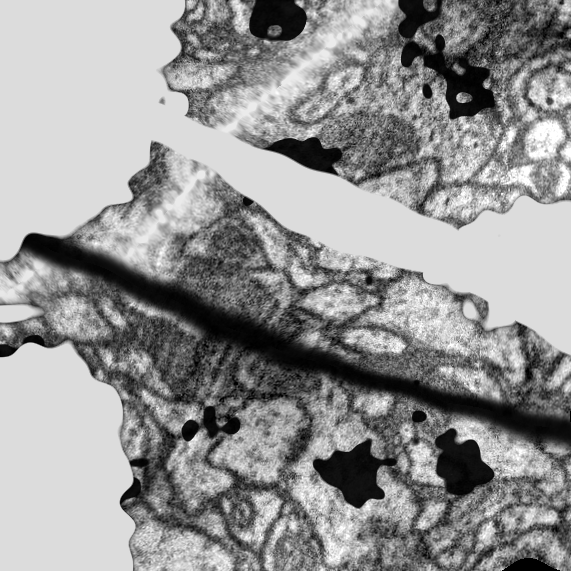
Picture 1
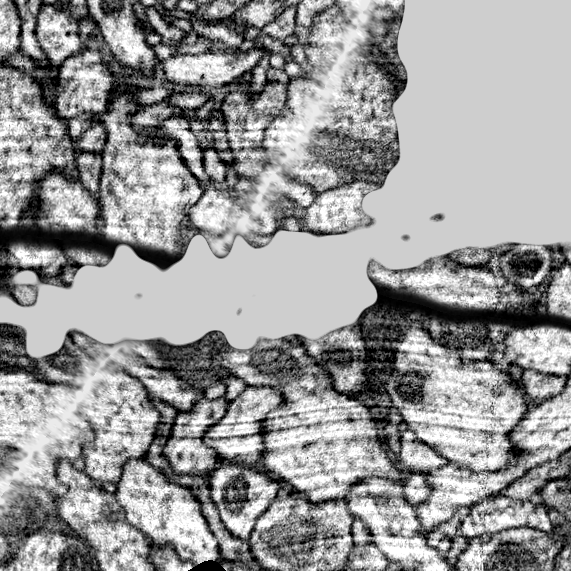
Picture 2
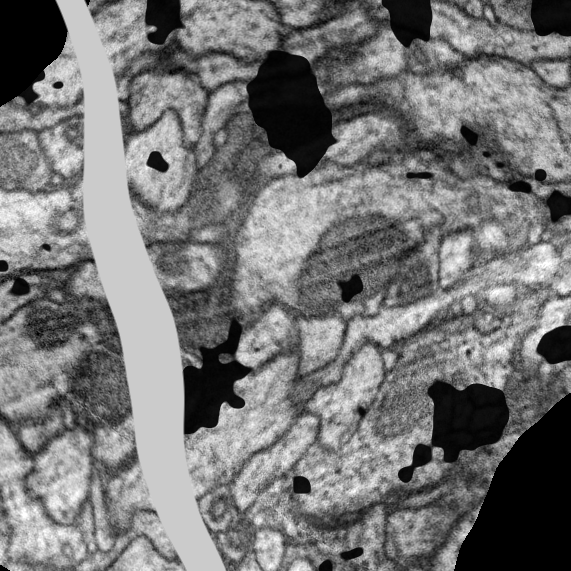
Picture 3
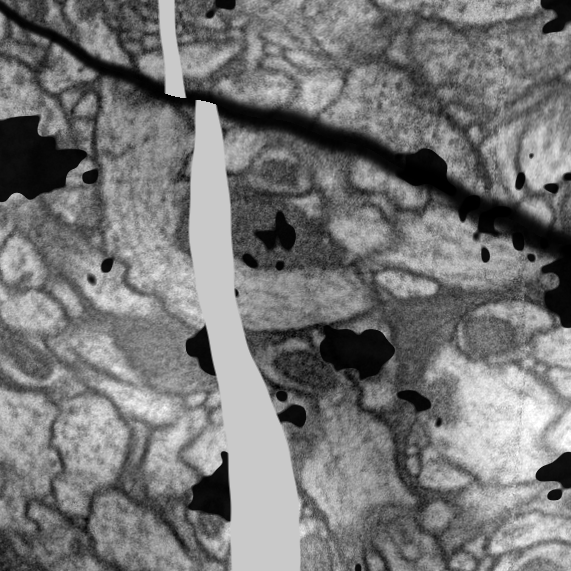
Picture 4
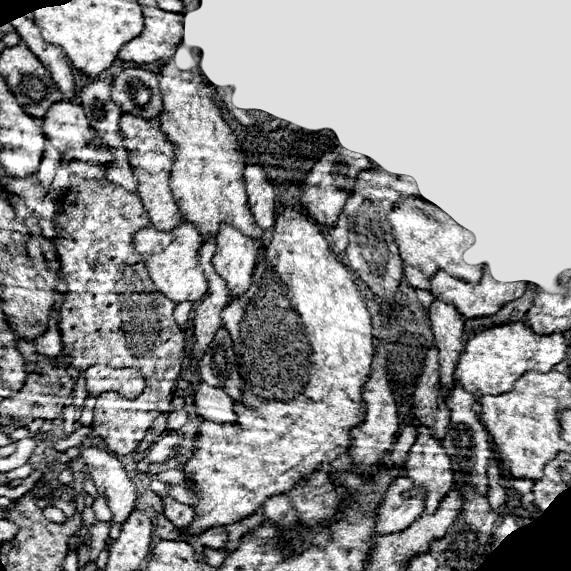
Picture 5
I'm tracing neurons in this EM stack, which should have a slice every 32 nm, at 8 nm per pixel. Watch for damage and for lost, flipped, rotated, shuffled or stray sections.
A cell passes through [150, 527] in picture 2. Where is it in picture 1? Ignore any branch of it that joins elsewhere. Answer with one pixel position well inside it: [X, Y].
[165, 561]

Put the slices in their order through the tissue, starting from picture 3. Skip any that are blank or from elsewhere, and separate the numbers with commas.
3, 1, 5, 4, 2

